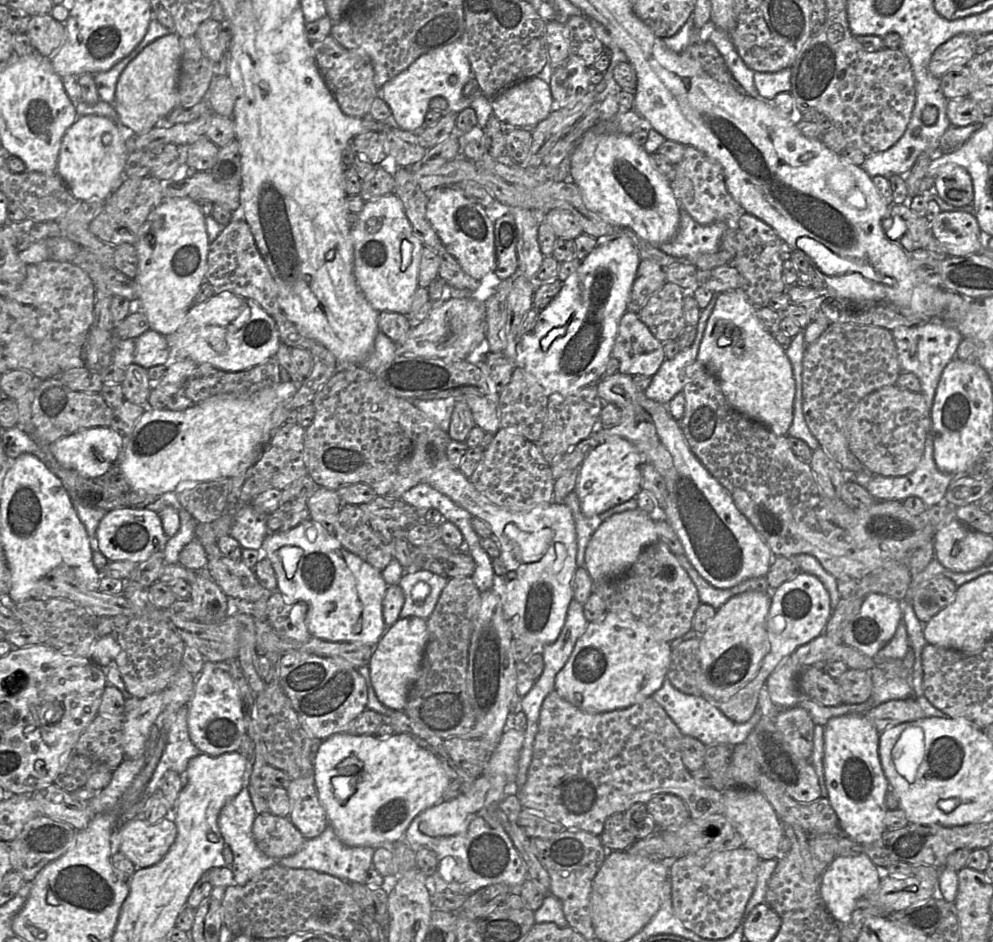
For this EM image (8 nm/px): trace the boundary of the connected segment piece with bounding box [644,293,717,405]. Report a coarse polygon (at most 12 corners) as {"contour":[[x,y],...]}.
{"contour":[[714,293],[701,310],[693,344],[665,359],[650,385],[647,398],[667,403],[683,390],[686,368],[697,355]]}

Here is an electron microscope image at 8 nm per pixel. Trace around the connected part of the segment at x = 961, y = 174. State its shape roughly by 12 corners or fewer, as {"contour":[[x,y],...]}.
{"contour":[[953,163],[941,167],[934,191],[949,205],[974,200],[971,176]]}

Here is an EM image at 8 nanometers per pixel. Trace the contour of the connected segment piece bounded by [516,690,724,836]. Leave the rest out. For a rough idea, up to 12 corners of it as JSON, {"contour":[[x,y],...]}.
{"contour":[[652,697],[542,703],[524,810],[596,836],[659,793],[724,814]]}

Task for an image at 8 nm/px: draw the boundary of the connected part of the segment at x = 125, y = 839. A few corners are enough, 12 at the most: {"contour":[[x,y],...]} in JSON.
{"contour":[[168,813],[150,824],[127,819],[111,836],[136,868],[163,859],[177,836]]}

